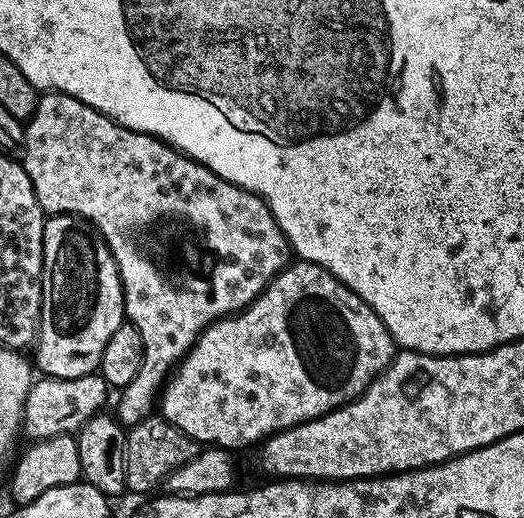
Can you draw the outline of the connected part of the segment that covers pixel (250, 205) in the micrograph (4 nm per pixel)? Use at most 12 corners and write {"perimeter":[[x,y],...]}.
{"perimeter":[[39,94],[20,162],[115,261],[144,341],[127,429],[288,266],[270,206]]}

